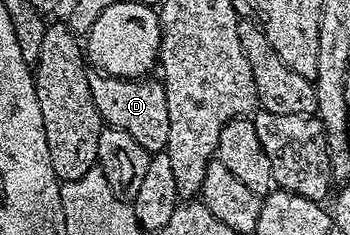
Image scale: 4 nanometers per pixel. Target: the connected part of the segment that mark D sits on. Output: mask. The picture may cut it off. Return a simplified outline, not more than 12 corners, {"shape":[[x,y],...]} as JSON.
{"shape":[[89,76],[109,129],[149,155],[167,150],[163,80]]}

